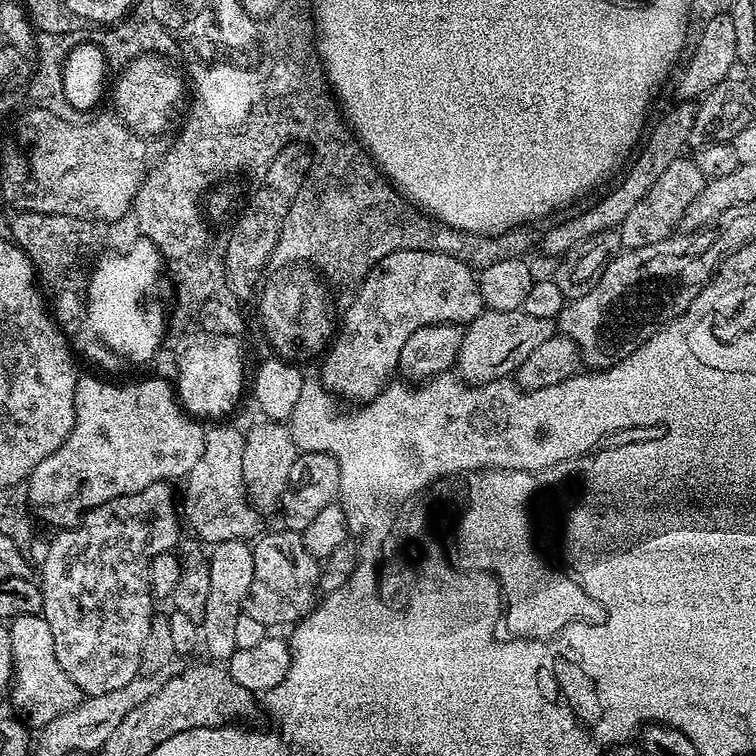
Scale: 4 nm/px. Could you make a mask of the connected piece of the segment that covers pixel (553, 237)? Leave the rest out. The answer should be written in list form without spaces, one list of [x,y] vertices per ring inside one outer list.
[[[676,102],[673,105],[673,108],[653,128],[651,125],[647,129],[642,140],[642,147],[639,149],[640,157],[629,166],[624,181],[609,196],[602,197],[593,208],[578,213],[573,220],[568,220],[565,224],[556,224],[552,229],[549,227],[545,231],[542,248],[545,248],[552,258],[563,256],[575,244],[581,244],[583,240],[594,234],[619,229],[626,214],[630,214],[630,210],[634,210],[634,206],[638,206],[638,202],[642,202],[642,198],[646,198],[646,190],[650,190],[650,186],[654,186],[654,182],[658,182],[662,170],[666,170],[666,166],[670,166],[670,162],[681,159],[683,152],[680,151],[691,138],[697,105],[692,102]]]

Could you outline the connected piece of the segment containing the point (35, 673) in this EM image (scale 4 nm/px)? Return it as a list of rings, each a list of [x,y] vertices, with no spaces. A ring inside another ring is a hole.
[[[43,615],[14,617],[8,624],[8,637],[12,647],[12,671],[20,668],[20,688],[24,688],[24,692],[32,688],[32,716],[40,716],[40,720],[50,722],[52,712],[62,714],[60,708],[74,710],[74,706],[81,702],[82,693],[70,674],[58,666],[54,638]],[[36,704],[40,704],[40,708],[36,708]]]

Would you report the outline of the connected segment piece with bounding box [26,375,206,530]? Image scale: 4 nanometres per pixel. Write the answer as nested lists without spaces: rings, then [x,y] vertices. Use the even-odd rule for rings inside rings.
[[[81,375],[76,382],[76,393],[74,394],[74,426],[70,430],[70,434],[66,438],[66,442],[62,442],[62,446],[58,446],[58,450],[54,450],[54,454],[50,454],[50,458],[42,458],[42,462],[38,462],[38,466],[28,477],[26,487],[28,490],[28,506],[34,513],[37,521],[45,520],[48,524],[53,524],[53,529],[75,528],[79,524],[85,512],[89,512],[92,508],[102,506],[106,502],[110,502],[119,496],[126,494],[134,494],[138,490],[146,490],[146,486],[154,486],[165,482],[176,482],[176,479],[187,477],[190,470],[194,470],[194,462],[198,462],[198,458],[202,458],[202,446],[204,445],[205,425],[199,419],[193,418],[184,411],[171,383],[166,382],[164,378],[151,378],[152,380],[140,380],[137,384],[124,384],[119,388],[116,384],[107,384],[104,380],[99,380],[96,376]]]

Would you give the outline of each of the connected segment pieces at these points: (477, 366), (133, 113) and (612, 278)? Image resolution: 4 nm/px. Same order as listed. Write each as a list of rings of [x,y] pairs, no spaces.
[[[485,310],[464,328],[462,344],[458,346],[455,371],[462,374],[464,383],[470,385],[485,384],[511,377],[537,346],[542,346],[546,338],[554,334],[553,321],[546,318],[533,318],[525,312],[503,312]]]
[[[156,54],[132,60],[119,76],[114,92],[119,119],[133,133],[160,134],[175,120],[179,110],[181,113],[186,102],[185,81]]]
[[[656,242],[647,246],[623,249],[616,253],[609,260],[607,266],[604,267],[596,283],[592,285],[592,289],[586,294],[582,294],[582,298],[567,301],[564,309],[556,317],[554,324],[558,329],[559,335],[567,336],[569,340],[575,342],[581,357],[581,363],[587,369],[599,370],[601,368],[609,368],[609,366],[619,362],[616,356],[612,356],[612,354],[620,354],[622,352],[620,346],[602,344],[602,342],[608,342],[608,340],[604,340],[606,336],[602,336],[602,334],[606,334],[606,328],[598,328],[602,310],[604,310],[604,306],[608,303],[608,300],[612,300],[613,296],[618,296],[630,282],[646,276],[650,272],[650,266],[658,264],[660,261],[660,252],[664,248],[666,248],[666,244]]]

